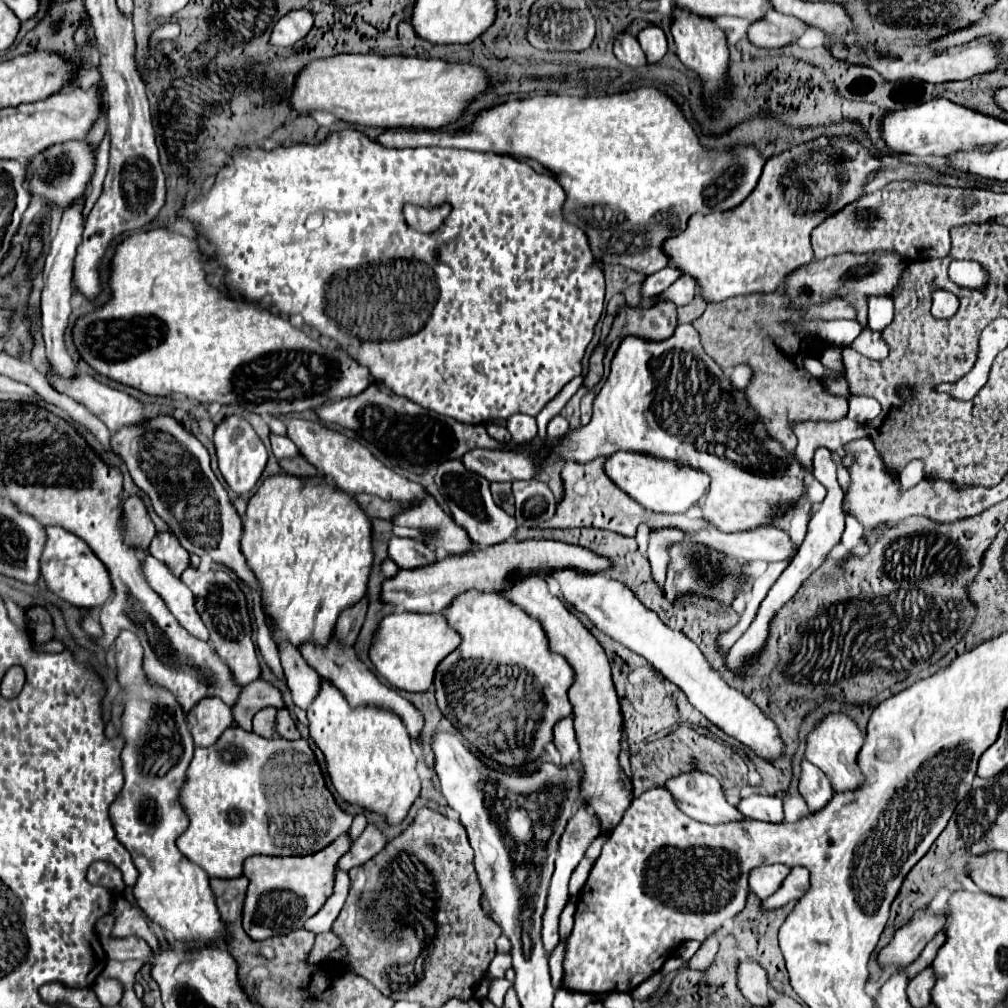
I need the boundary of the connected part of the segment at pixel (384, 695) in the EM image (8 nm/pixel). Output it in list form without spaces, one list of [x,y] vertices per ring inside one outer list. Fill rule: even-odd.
[[[333,633],[333,637],[331,637],[331,643],[327,643],[327,647],[311,647],[311,643],[307,643],[307,647],[299,647],[299,651],[301,651],[301,655],[305,657],[305,661],[307,661],[321,677],[329,679],[335,687],[339,687],[339,689],[343,691],[343,695],[347,697],[349,705],[353,705],[353,707],[355,707],[355,705],[381,705],[381,707],[385,707],[385,709],[395,711],[395,713],[405,721],[407,731],[409,731],[409,735],[413,737],[413,741],[419,743],[419,731],[421,731],[421,727],[423,727],[423,717],[421,717],[421,713],[419,713],[407,699],[403,699],[395,689],[391,689],[389,685],[381,683],[381,681],[373,675],[373,671],[369,671],[369,669],[361,663],[361,659],[357,657],[357,653],[355,653],[353,647],[349,647],[349,645],[345,645],[345,643],[339,643],[339,641],[335,639],[335,633]]]

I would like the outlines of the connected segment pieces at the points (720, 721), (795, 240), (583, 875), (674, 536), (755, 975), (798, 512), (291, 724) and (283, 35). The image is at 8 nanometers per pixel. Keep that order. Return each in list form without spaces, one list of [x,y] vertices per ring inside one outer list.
[[[575,569],[551,571],[547,579],[557,579],[565,601],[569,601],[577,611],[585,613],[599,631],[607,633],[615,641],[623,643],[627,649],[645,657],[655,669],[659,669],[659,673],[663,673],[671,683],[683,689],[689,703],[699,709],[713,725],[749,747],[761,759],[767,759],[771,763],[781,759],[781,755],[785,753],[785,743],[779,737],[779,729],[775,727],[775,723],[767,715],[763,715],[763,711],[749,697],[729,687],[691,639],[675,629],[669,629],[653,611],[643,607],[623,583],[599,573],[583,575],[583,571]]]
[[[779,153],[769,157],[757,187],[739,207],[707,215],[695,213],[689,219],[689,227],[683,233],[665,241],[665,253],[683,273],[689,273],[697,279],[699,293],[705,297],[705,301],[719,303],[737,295],[771,293],[783,289],[787,275],[813,261],[811,239],[807,239],[807,235],[811,235],[811,227],[815,227],[815,223],[823,219],[823,211],[819,211],[819,215],[799,215],[799,211],[791,211],[791,207],[787,207],[787,195],[783,195],[783,175],[787,175],[787,163],[791,163],[791,155]]]
[[[584,858],[581,860],[579,865],[576,867],[575,871],[571,875],[571,879],[569,881],[569,893],[570,894],[577,894],[581,892],[581,889],[583,889],[590,870],[593,866],[593,863],[587,859]]]
[[[661,529],[661,531],[651,531],[651,539],[649,539],[649,559],[651,559],[651,575],[655,579],[655,583],[661,587],[661,591],[665,589],[665,569],[669,563],[669,555],[667,549],[673,543],[683,541],[687,535],[679,529]]]
[[[743,961],[739,963],[739,989],[741,993],[751,1001],[755,1003],[757,1007],[767,1007],[769,1003],[769,977],[767,977],[767,971],[763,967],[759,967],[757,963],[751,963],[751,961]]]
[[[803,503],[799,509],[795,509],[793,517],[791,517],[791,525],[789,525],[789,533],[791,533],[791,539],[797,541],[799,545],[803,543],[805,539],[805,533],[807,533],[807,523],[809,523],[809,503]]]
[[[287,709],[287,715],[277,715],[277,731],[285,739],[301,739],[301,733],[299,733],[295,719],[293,719],[289,709]]]
[[[299,9],[291,11],[289,15],[281,17],[271,33],[271,43],[279,47],[291,47],[297,41],[301,41],[313,27],[313,15],[311,11]]]

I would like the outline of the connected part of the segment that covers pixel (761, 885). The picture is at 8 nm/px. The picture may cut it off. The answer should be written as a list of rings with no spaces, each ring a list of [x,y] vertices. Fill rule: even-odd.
[[[767,865],[751,871],[749,875],[749,887],[753,893],[757,893],[761,899],[767,899],[767,895],[775,893],[779,889],[779,883],[791,873],[791,867],[783,865]]]

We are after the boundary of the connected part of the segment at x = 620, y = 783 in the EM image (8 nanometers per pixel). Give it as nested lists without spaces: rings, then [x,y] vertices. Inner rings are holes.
[[[529,575],[511,583],[503,591],[509,601],[525,609],[531,617],[539,619],[547,637],[551,651],[561,653],[575,669],[575,683],[569,689],[569,699],[575,709],[575,733],[581,747],[583,765],[583,801],[589,803],[595,817],[601,823],[601,833],[611,831],[621,821],[623,813],[631,803],[631,785],[619,767],[619,747],[621,747],[621,709],[611,679],[611,667],[599,641],[583,627],[583,623],[565,607],[559,597],[553,597],[547,583],[539,575]]]

